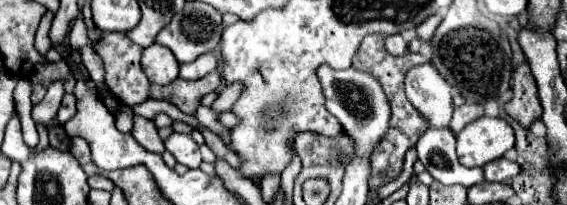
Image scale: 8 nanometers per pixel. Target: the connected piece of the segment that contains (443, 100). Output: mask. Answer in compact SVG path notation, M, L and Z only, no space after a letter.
M432 64L414 66L406 74L406 98L428 122L428 128L446 128L452 118L452 88Z

